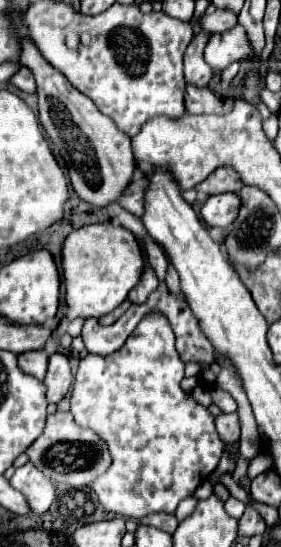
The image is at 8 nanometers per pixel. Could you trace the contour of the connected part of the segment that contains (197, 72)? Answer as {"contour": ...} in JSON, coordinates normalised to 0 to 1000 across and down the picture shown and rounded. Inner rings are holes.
{"contour":[[[712,55],[655,95],[655,139],[662,139],[662,150],[676,150],[690,157],[740,157],[740,150],[754,143],[754,124],[733,117],[726,102],[719,102],[726,84],[740,80],[747,66],[754,66],[747,59]]]}

